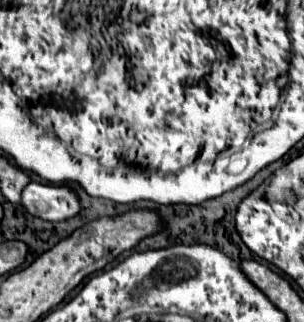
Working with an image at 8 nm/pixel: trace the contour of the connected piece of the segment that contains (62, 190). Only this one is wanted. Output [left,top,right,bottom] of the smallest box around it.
[21,182,79,220]

